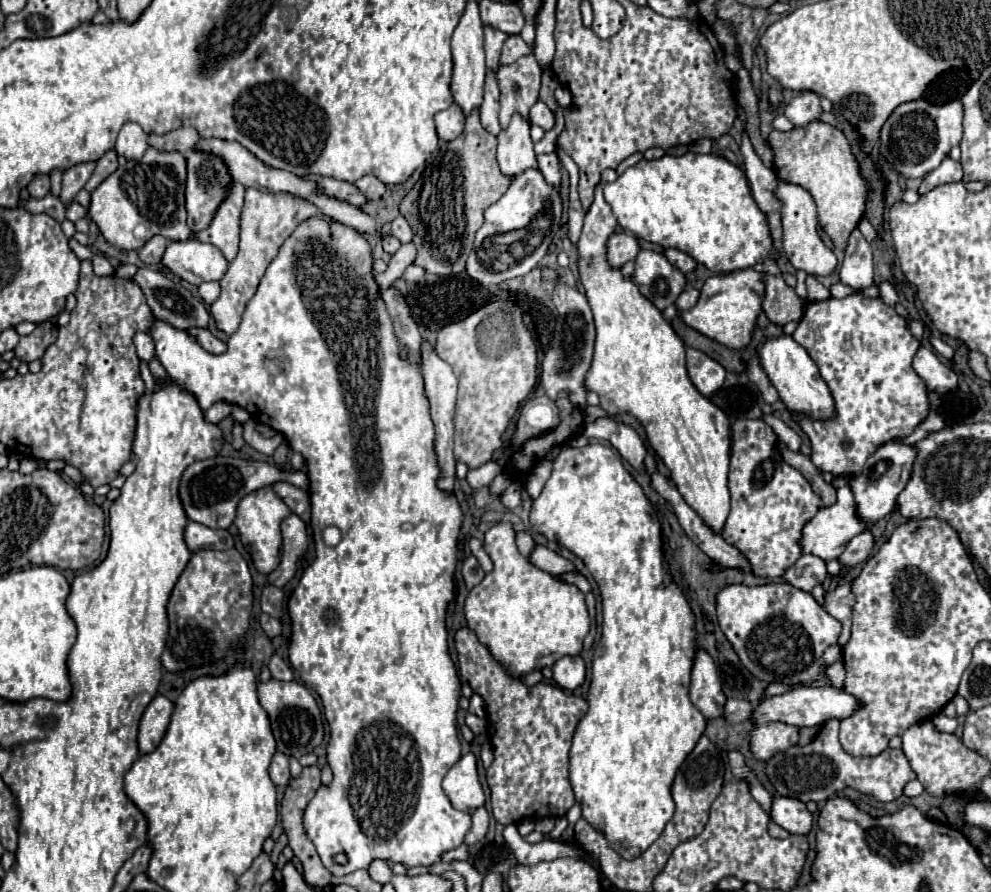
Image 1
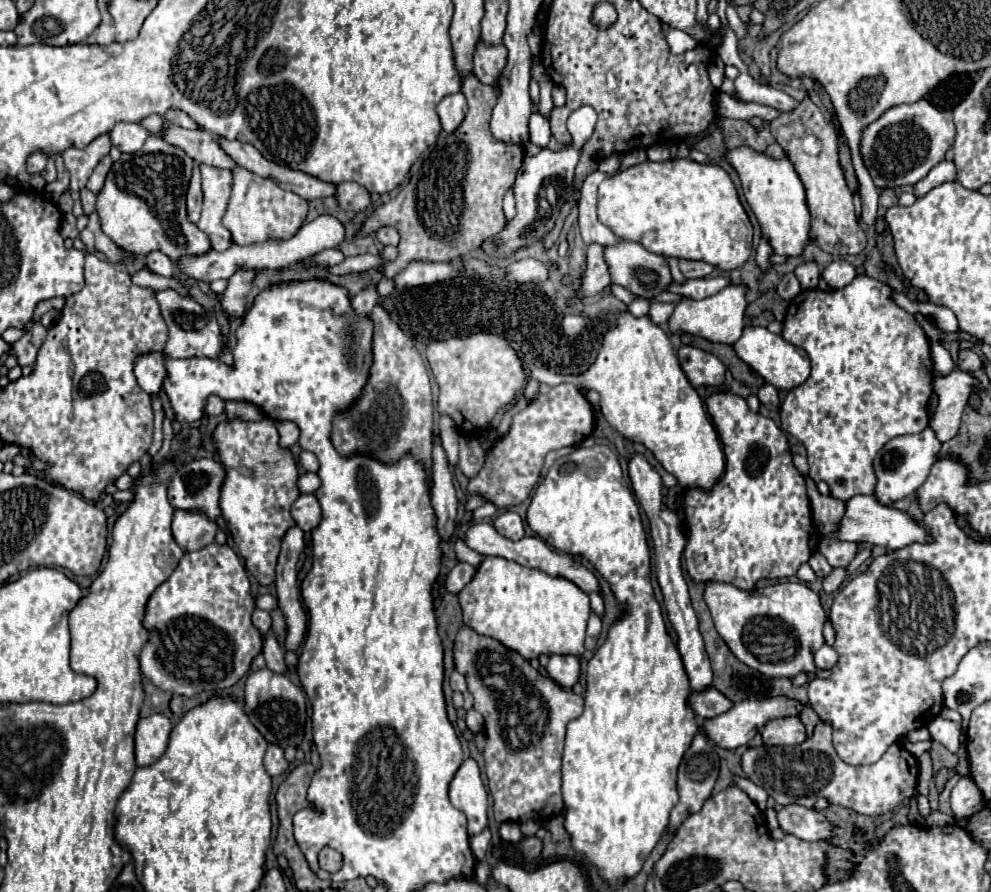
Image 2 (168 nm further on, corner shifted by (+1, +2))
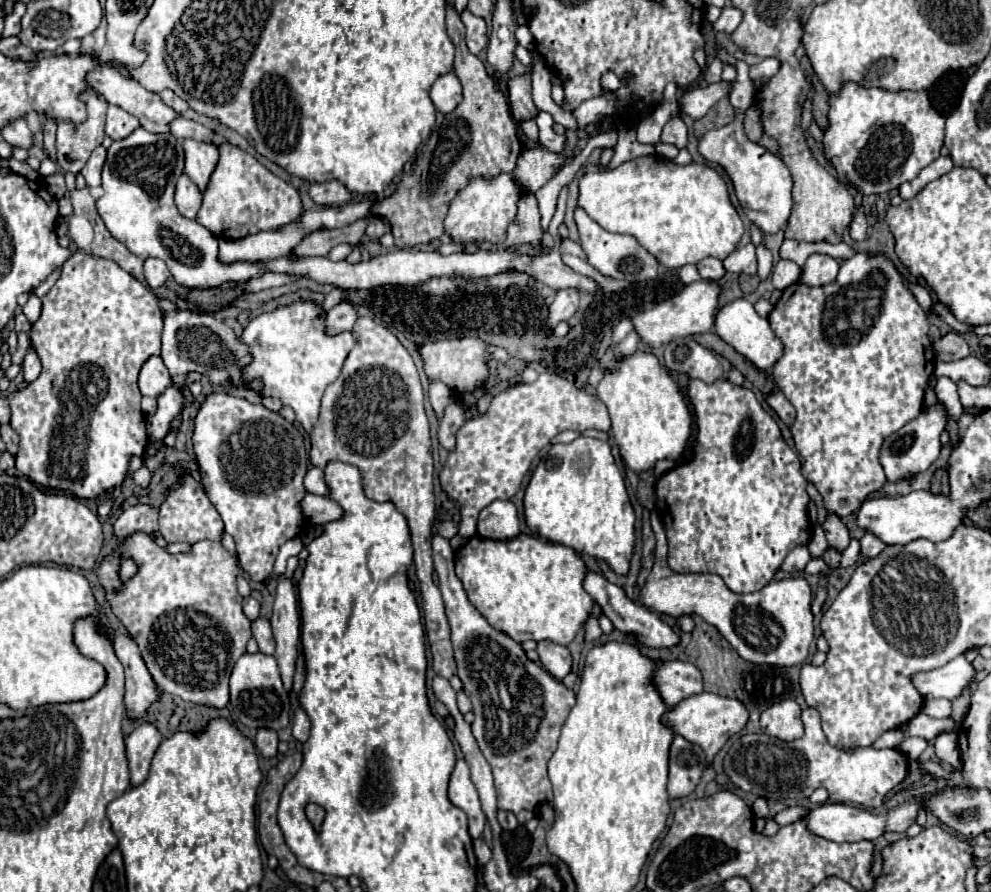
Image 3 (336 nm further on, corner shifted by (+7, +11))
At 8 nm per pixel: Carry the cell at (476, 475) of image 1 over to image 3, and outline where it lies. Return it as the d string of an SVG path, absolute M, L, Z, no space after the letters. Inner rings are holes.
M450 403L444 409L444 415L440 419L438 425L438 441L440 445L450 451L454 449L454 441L456 441L456 431L460 429L460 425L464 423L464 409L458 403Z

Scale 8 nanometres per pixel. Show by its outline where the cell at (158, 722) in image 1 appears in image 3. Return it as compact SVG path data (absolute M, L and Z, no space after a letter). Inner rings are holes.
M140 723L126 737L126 757L128 757L132 787L146 781L146 777L150 773L150 761L152 761L160 743L162 743L162 735L150 723Z

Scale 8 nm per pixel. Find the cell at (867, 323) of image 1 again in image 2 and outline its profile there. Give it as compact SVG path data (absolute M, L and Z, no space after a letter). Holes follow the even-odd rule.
M866 274L856 276L846 288L842 290L834 290L834 292L824 292L824 290L804 290L800 292L788 306L786 312L786 320L784 320L784 330L782 330L782 338L788 340L794 346L800 346L808 352L810 362L812 362L812 374L808 378L808 382L804 382L804 386L798 386L796 390L790 390L788 396L782 402L780 408L780 420L782 420L782 428L786 432L790 432L792 436L796 436L808 452L808 466L810 466L810 476L820 482L826 480L830 486L830 494L834 498L840 498L842 502L846 502L848 498L852 498L852 494L872 494L874 486L876 486L876 476L872 470L872 460L878 454L878 450L892 438L896 436L906 436L906 434L916 434L920 430L924 430L928 426L930 420L930 412L928 412L928 400L932 394L932 360L930 360L930 346L928 346L928 338L924 334L924 330L916 324L914 316L908 314L906 310L902 310L900 306L896 306L890 300L890 286L882 284L880 280L874 280Z

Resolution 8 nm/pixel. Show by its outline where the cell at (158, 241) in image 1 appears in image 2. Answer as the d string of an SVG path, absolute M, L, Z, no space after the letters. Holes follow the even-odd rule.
M154 250L146 256L146 266L154 274L160 274L160 276L166 276L166 278L174 276L174 262L166 254L162 254L160 250Z

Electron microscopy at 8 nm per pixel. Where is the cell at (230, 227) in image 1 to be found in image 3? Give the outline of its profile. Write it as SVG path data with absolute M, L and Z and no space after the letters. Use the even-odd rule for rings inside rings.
M184 139L184 155L186 155L184 173L200 189L204 189L210 173L214 171L216 161L218 161L218 147L212 143L200 143L194 139Z

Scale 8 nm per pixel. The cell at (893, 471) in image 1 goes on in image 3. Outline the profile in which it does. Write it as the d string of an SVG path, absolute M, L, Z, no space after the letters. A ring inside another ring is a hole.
M936 403L932 407L928 407L926 411L922 411L914 421L906 423L898 433L890 435L884 445L882 445L882 453L880 453L880 463L884 467L886 479L888 481L902 481L908 479L912 475L918 475L922 471L926 471L940 455L940 433L944 431L948 423L948 409L944 403Z

